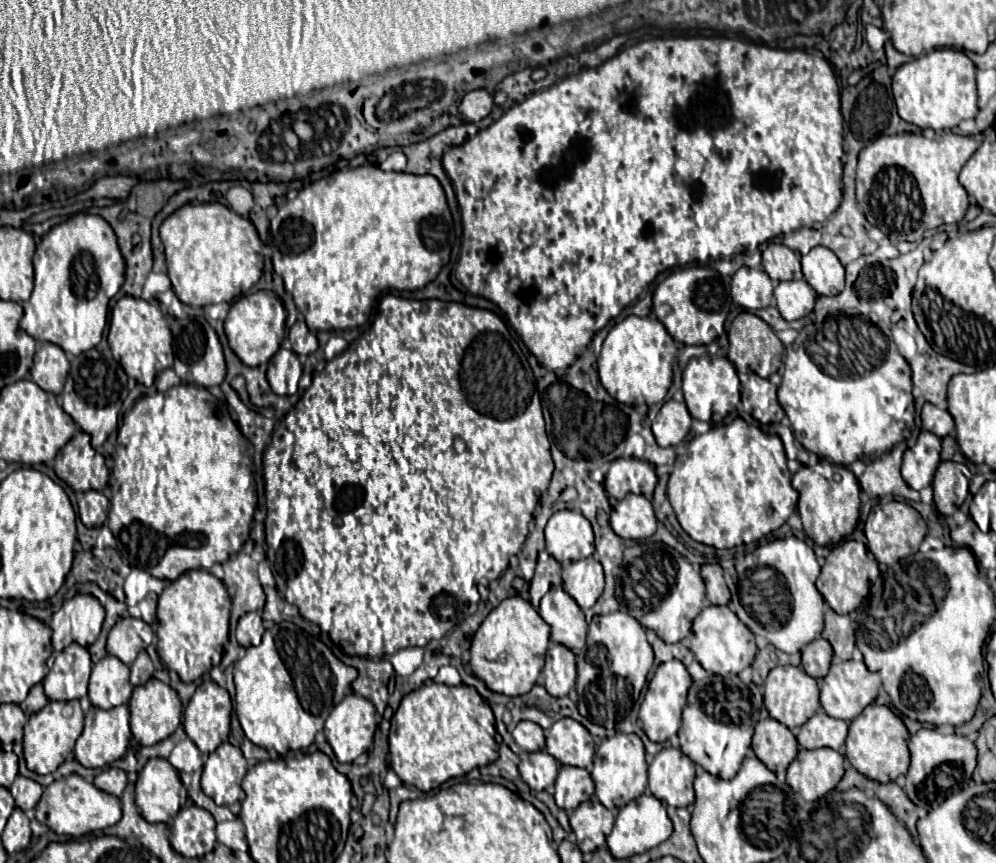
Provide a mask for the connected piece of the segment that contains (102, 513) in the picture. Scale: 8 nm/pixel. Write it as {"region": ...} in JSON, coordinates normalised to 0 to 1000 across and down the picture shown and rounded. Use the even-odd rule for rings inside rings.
{"region":[[[86,569],[78,578],[78,597],[86,611],[102,611],[108,599],[108,578],[100,569]]]}

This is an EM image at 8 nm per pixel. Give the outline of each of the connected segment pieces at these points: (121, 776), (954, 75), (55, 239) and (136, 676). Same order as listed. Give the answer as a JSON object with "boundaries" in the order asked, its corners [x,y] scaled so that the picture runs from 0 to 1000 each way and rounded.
{"boundaries":[[[[106,889],[106,891],[94,903],[94,910],[96,910],[98,914],[102,914],[102,917],[106,917],[106,919],[110,919],[110,921],[116,921],[116,924],[122,921],[127,907],[129,907],[127,896],[124,896],[122,891],[118,891],[118,889]]],[[[938,57],[914,73],[908,73],[896,89],[896,110],[902,133],[916,145],[926,149],[936,147],[938,152],[956,149],[964,140],[980,136],[982,110],[978,87],[978,73],[968,59],[960,57]]],[[[78,247],[68,256],[52,263],[36,286],[33,298],[34,335],[28,349],[22,351],[24,365],[20,379],[38,395],[48,395],[60,400],[70,411],[80,411],[84,407],[94,404],[104,386],[106,379],[106,363],[108,349],[114,344],[124,328],[124,298],[118,289],[116,272],[112,263],[98,249]]],[[[141,754],[137,766],[131,771],[131,791],[133,794],[143,794],[153,784],[153,780],[155,780],[155,773],[153,773],[153,766],[151,766],[149,757]]]]}

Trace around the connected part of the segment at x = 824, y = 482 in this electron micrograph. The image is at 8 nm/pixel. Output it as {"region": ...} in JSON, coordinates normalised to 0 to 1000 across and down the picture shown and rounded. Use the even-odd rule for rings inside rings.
{"region":[[[823,533],[816,541],[805,539],[797,553],[795,564],[803,571],[801,594],[805,599],[805,608],[809,620],[819,632],[841,632],[847,622],[851,622],[861,606],[863,599],[863,562],[854,546],[849,548],[851,555],[845,560],[837,556],[837,540],[830,533]]]}

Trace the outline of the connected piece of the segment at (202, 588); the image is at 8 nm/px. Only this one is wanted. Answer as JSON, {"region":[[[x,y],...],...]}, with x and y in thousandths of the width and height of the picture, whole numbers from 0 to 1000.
{"region":[[[197,659],[181,666],[177,673],[171,673],[165,685],[159,692],[157,707],[157,737],[158,756],[163,764],[163,768],[177,778],[183,789],[191,791],[201,787],[205,780],[211,778],[214,772],[213,764],[218,764],[221,769],[227,745],[230,743],[230,720],[231,720],[232,693],[221,671],[217,671],[213,664],[207,659]]]}

